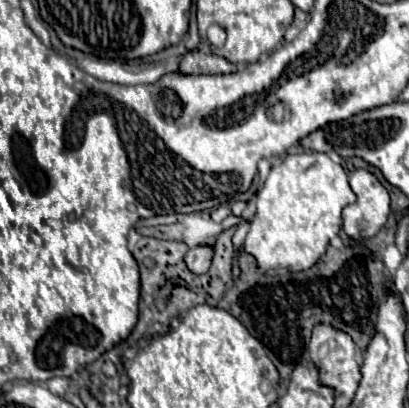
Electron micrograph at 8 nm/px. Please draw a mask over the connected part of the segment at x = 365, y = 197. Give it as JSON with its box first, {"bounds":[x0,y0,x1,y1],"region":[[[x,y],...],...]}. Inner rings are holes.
{"bounds":[342,170,390,242],"region":[[[354,170],[350,188],[356,194],[356,202],[342,208],[342,230],[354,242],[372,238],[390,214],[390,196],[368,170]]]}

